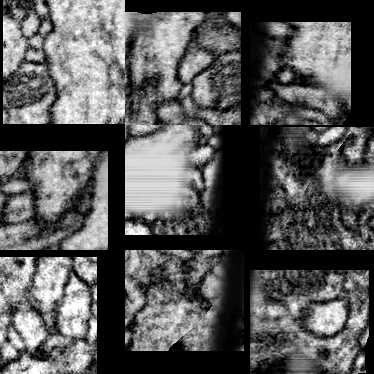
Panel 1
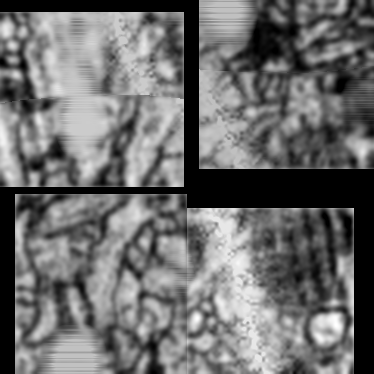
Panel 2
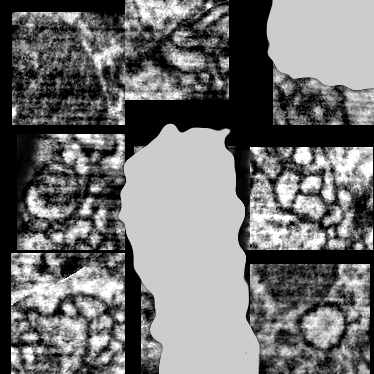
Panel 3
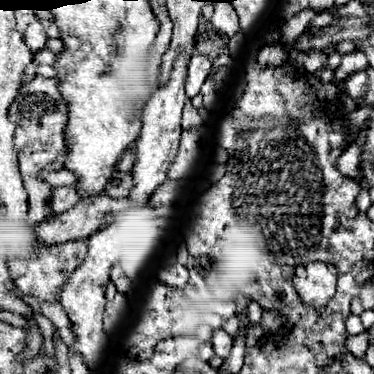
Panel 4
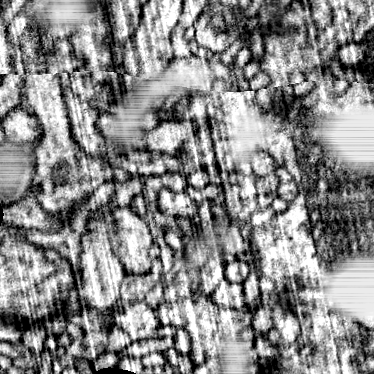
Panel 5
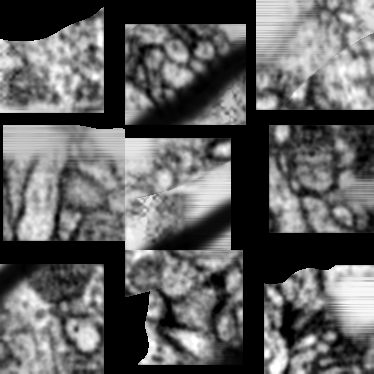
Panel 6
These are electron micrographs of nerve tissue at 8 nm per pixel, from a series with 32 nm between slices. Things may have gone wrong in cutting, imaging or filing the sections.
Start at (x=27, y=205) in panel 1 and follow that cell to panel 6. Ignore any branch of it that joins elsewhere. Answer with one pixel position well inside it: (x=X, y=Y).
(x=342, y=213)

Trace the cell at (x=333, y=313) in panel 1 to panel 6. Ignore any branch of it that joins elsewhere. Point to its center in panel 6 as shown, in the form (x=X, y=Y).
(x=83, y=333)

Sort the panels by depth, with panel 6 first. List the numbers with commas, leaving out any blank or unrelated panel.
6, 5, 3, 4, 2, 1

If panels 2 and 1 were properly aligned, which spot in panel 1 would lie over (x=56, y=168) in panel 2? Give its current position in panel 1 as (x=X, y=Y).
(x=26, y=190)

